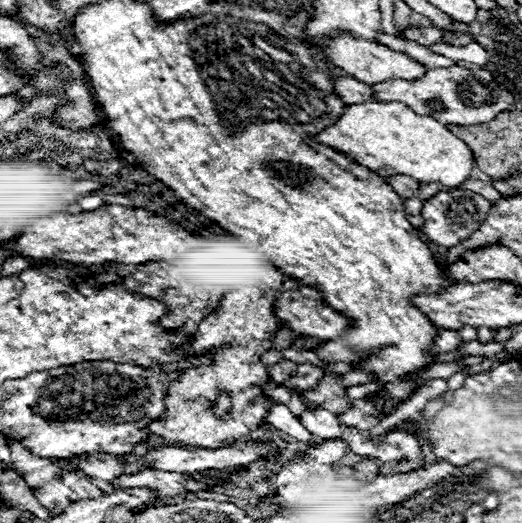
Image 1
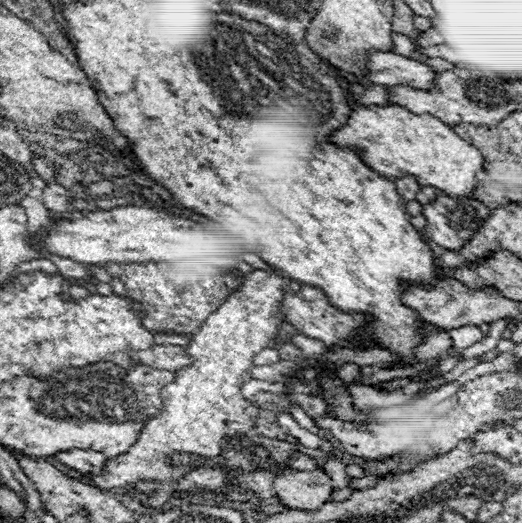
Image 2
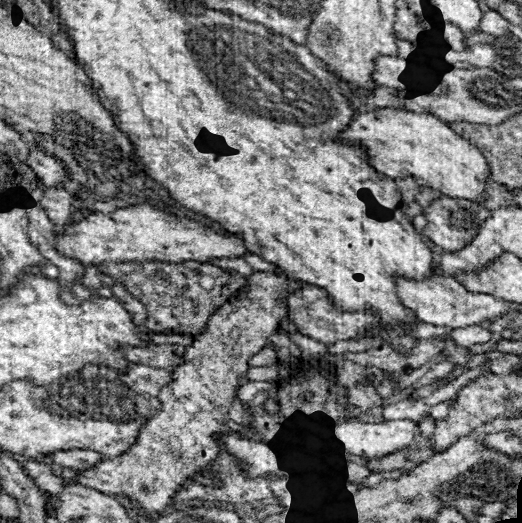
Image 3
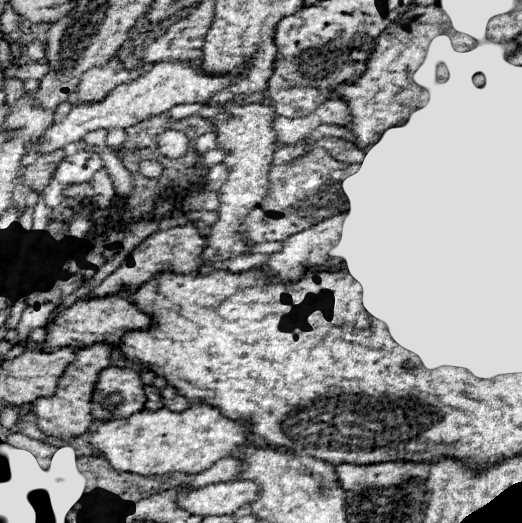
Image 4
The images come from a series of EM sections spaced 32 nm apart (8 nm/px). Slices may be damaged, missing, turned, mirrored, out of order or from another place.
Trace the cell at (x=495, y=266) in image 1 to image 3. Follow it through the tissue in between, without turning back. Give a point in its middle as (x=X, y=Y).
(x=509, y=280)

